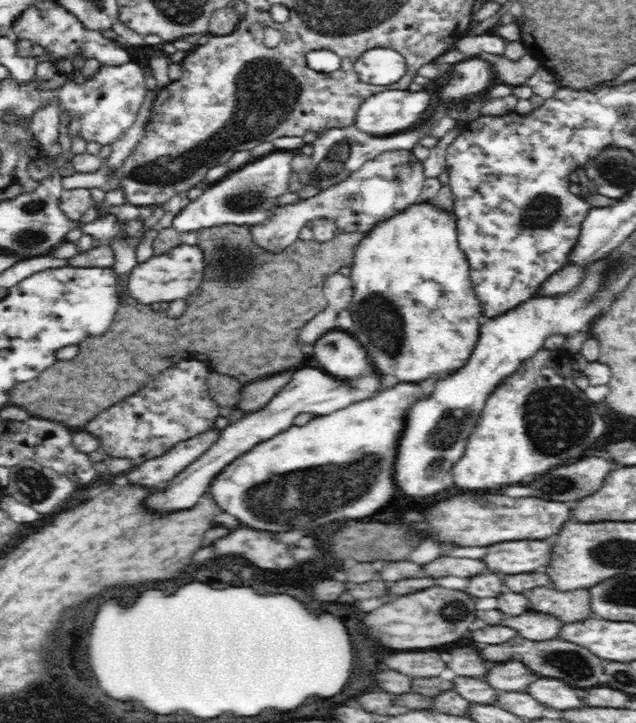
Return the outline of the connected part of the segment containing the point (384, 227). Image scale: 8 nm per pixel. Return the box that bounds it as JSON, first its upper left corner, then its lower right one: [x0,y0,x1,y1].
[348,202,482,382]

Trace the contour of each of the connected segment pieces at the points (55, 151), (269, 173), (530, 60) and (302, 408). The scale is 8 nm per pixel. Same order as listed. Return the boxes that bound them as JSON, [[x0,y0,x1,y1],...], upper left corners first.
[[34,106,62,159],[171,152,294,232],[478,52,541,86],[146,368,380,514]]

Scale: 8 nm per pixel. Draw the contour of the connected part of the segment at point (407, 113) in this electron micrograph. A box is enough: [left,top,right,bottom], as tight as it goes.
[354,90,434,134]

